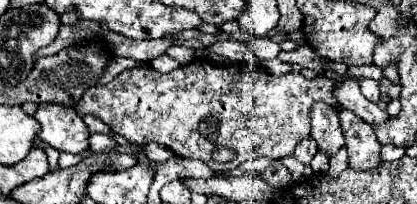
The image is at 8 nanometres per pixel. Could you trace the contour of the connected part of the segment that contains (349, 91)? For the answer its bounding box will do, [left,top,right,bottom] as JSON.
[335,78,389,126]

